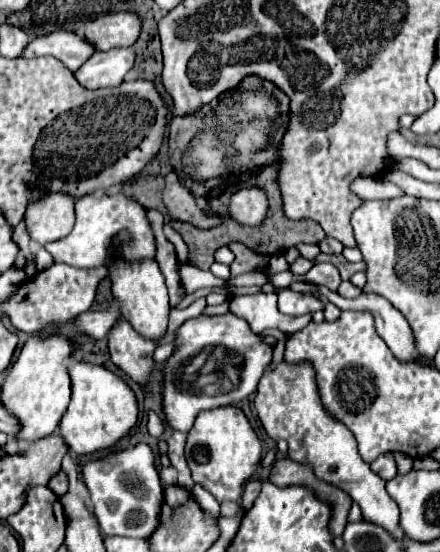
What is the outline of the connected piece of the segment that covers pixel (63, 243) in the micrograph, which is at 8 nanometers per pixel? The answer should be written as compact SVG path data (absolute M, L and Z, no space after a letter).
M123 193L101 195L101 197L85 195L85 199L75 201L75 213L77 213L77 221L75 221L73 231L63 239L45 245L45 249L53 255L55 263L67 263L71 267L85 267L85 269L99 267L107 259L111 239L123 229L129 231L131 237L133 237L121 249L121 253L127 259L155 257L155 241L153 241L153 231L147 223L147 217L145 217L145 207L141 207L139 203L127 199Z

